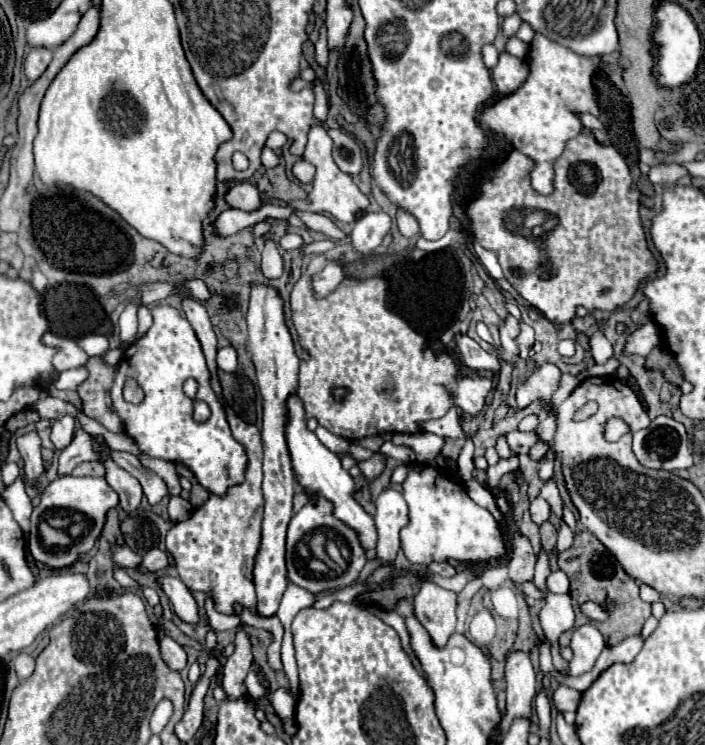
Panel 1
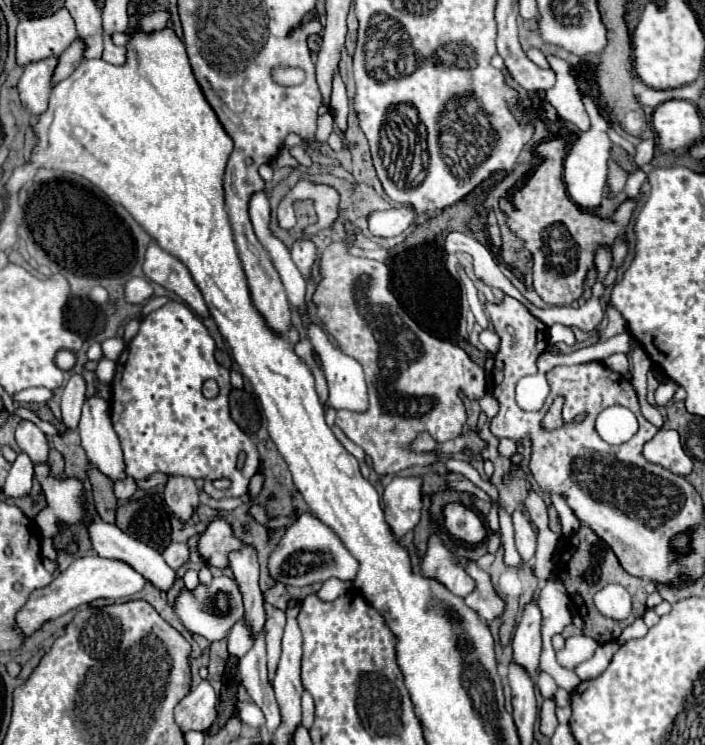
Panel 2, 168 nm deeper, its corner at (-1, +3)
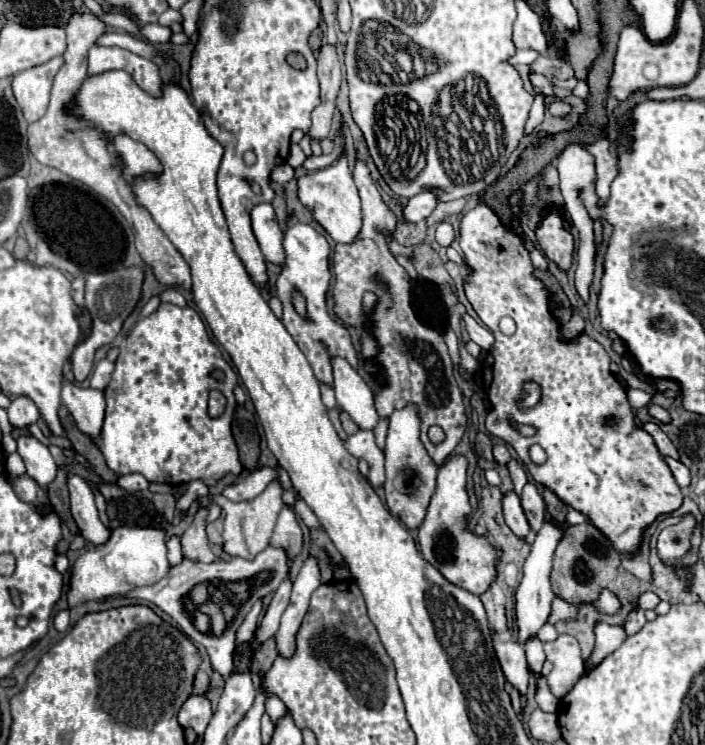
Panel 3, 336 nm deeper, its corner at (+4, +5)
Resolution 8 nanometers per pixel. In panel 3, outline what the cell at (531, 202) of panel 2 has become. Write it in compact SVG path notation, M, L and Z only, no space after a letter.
M552 210L546 214L546 218L540 222L536 230L536 238L548 260L552 260L562 270L570 268L572 252L574 252L574 238L564 228L564 220L558 210Z

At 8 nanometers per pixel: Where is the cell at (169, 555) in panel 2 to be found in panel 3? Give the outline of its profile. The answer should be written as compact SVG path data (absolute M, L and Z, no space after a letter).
M198 508L198 512L194 514L194 520L192 520L192 526L186 528L180 542L182 542L184 556L188 556L192 560L212 562L216 558L214 558L214 552L210 550L210 542L206 536L206 518L208 518L208 508Z

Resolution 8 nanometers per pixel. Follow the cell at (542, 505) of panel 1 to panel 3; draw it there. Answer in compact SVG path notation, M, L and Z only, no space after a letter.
M528 482L520 494L520 500L522 500L522 508L530 522L531 529L538 532L546 520L546 504L542 500L540 490L532 482Z

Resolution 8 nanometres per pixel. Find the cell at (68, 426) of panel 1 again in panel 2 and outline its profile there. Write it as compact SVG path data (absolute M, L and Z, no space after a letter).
M79 374L71 376L71 380L65 384L63 396L61 396L61 414L63 414L63 424L69 430L75 430L79 424L81 408L85 402L85 382Z

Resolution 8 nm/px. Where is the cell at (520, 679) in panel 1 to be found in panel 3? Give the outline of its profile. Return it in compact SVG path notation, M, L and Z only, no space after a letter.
M546 520L540 528L532 550L524 562L524 578L516 590L516 622L518 622L518 638L520 642L526 642L530 636L534 636L548 620L550 616L550 604L554 598L554 592L550 588L550 570L552 570L552 556L556 546L560 544L560 538L564 536L564 528L552 520Z

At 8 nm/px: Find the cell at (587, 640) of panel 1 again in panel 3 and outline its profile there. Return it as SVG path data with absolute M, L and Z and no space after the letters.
M560 634L554 642L544 644L546 656L552 662L552 672L546 676L550 692L556 698L562 698L586 672L578 640L570 634Z

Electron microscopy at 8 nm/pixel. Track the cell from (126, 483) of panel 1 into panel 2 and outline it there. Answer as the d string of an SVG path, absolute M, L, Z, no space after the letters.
M93 396L85 400L79 434L81 446L93 466L97 466L113 482L127 478L119 436L113 430L109 418L109 404L103 398Z

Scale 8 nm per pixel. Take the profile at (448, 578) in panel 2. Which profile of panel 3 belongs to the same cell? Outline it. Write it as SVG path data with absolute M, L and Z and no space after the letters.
M454 454L444 460L438 468L438 488L430 502L426 520L418 530L418 542L422 556L452 584L480 596L496 580L496 564L500 562L502 550L494 546L488 534L478 536L468 528L468 516L472 512L470 496L466 492L468 460L462 454Z

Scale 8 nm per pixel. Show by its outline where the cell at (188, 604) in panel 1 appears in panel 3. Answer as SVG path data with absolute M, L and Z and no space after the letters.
M68 472L68 490L70 490L70 506L72 506L72 516L82 532L82 536L92 542L94 546L104 544L110 536L110 530L100 522L96 504L94 504L94 492L90 484L74 474Z

